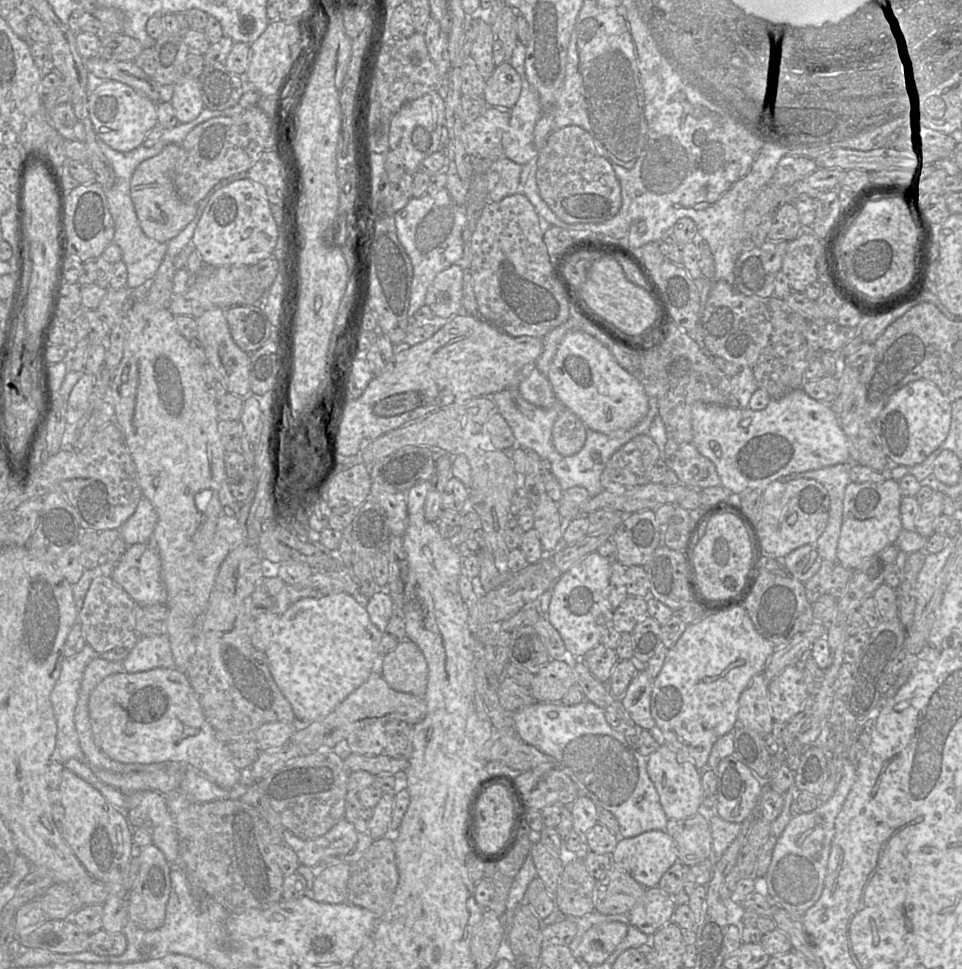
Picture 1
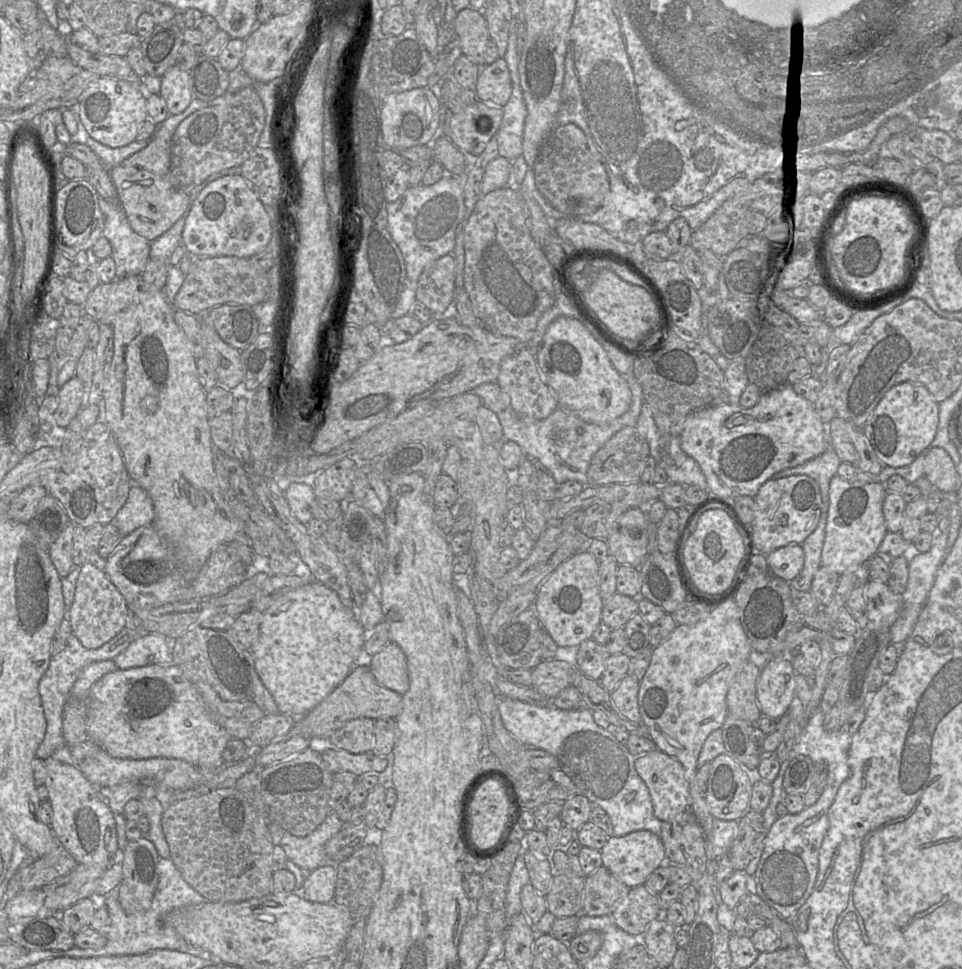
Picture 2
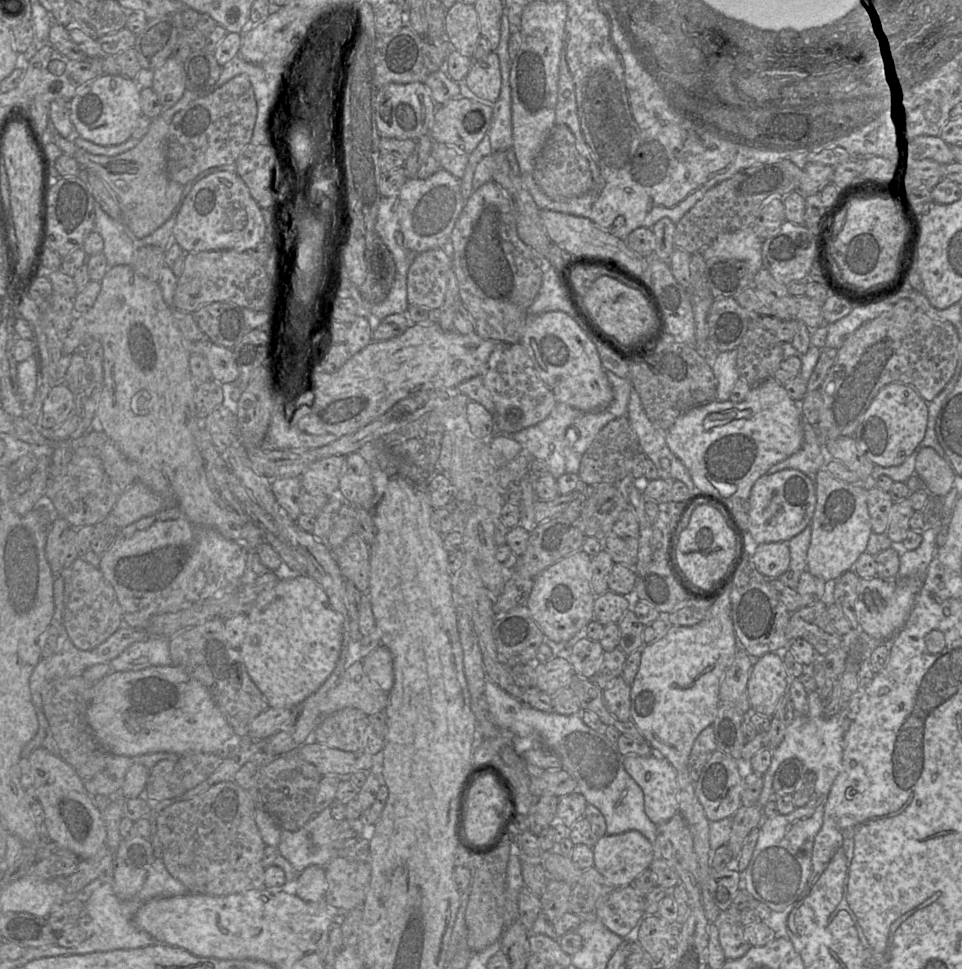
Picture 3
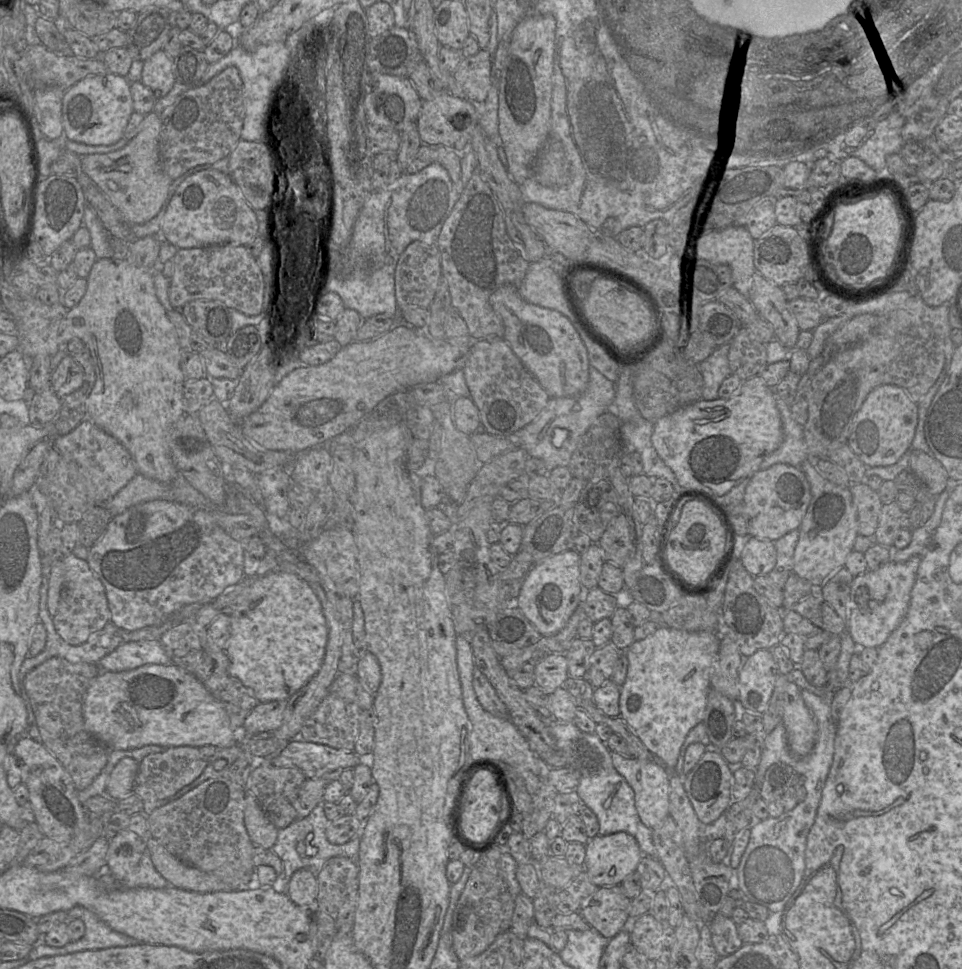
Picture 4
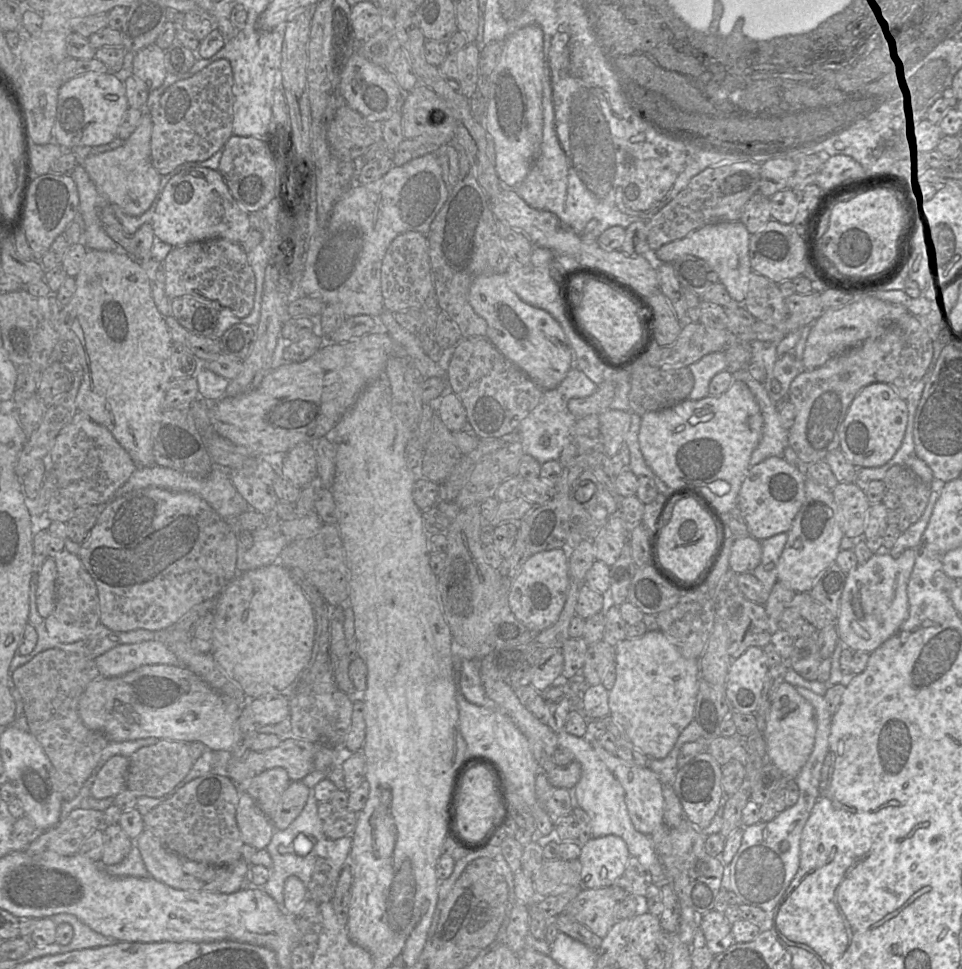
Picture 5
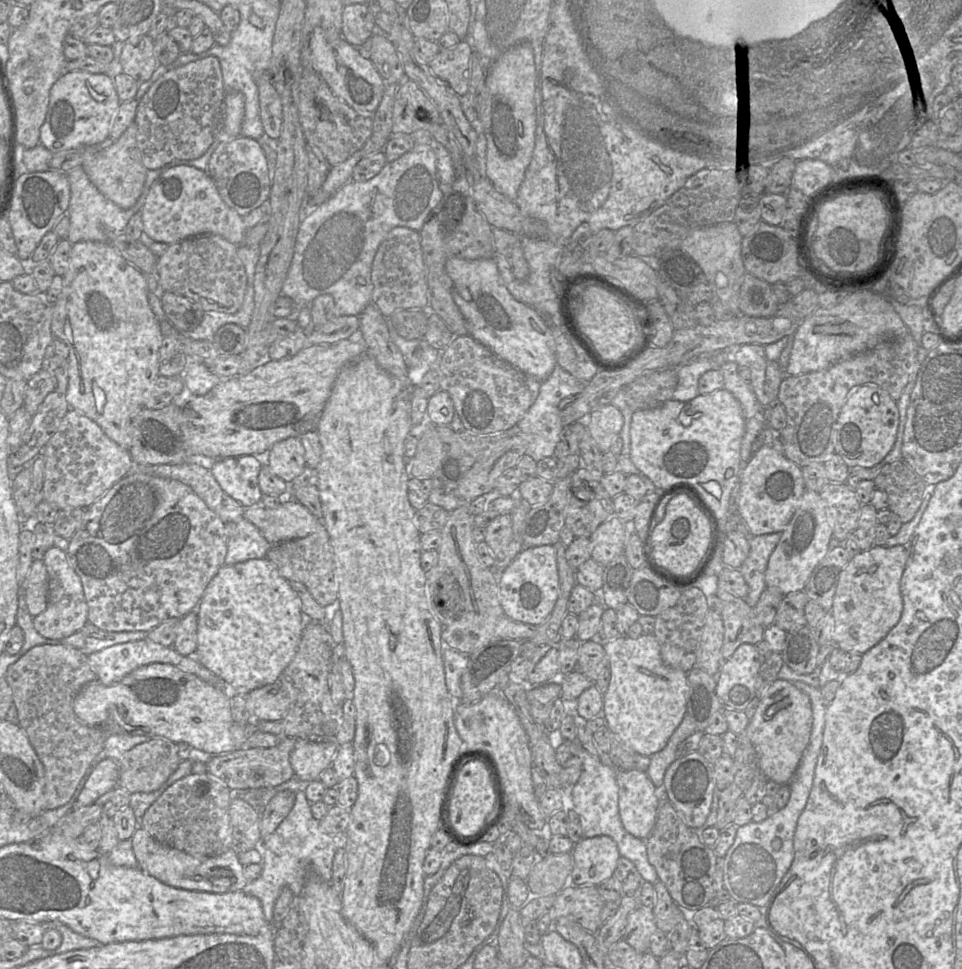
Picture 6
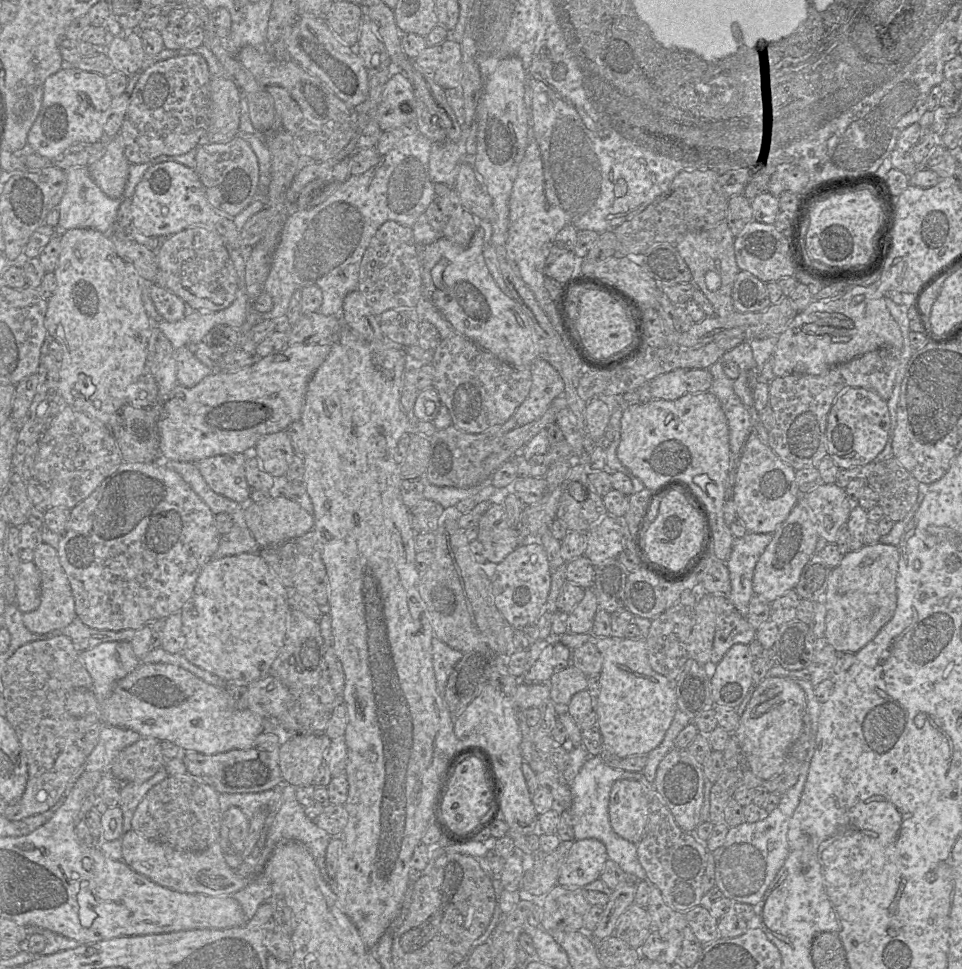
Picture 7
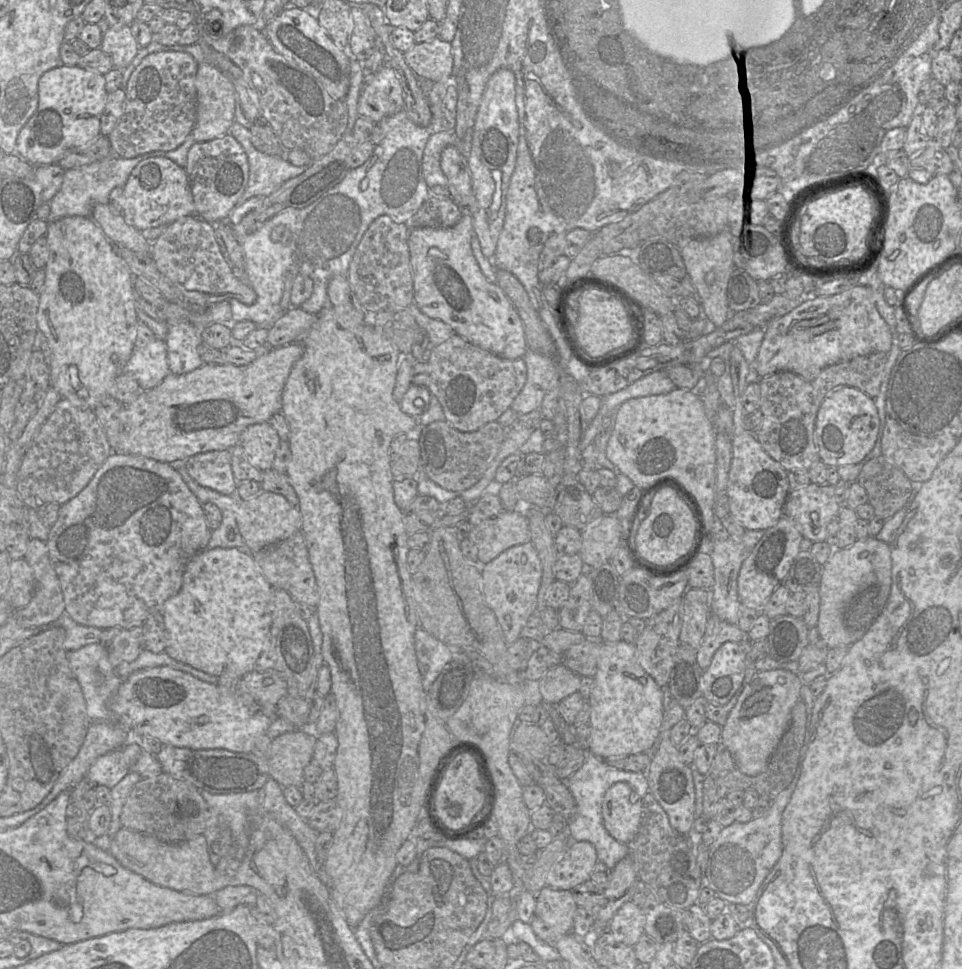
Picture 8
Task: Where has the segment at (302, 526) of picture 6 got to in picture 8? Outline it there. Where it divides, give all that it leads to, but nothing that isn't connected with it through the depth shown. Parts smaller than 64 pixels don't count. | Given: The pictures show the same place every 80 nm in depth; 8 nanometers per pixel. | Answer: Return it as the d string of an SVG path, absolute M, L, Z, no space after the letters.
M262 491L243 500L236 519L247 550L252 554L301 532L302 527L302 516L299 509L290 504L282 495L268 491Z

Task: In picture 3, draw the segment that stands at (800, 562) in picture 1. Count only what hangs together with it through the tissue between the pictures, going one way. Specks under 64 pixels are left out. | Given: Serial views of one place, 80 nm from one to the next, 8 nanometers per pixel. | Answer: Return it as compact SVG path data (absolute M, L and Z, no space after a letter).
M747 537L746 552L756 569L768 578L779 578L789 567L790 550L787 542L756 544Z

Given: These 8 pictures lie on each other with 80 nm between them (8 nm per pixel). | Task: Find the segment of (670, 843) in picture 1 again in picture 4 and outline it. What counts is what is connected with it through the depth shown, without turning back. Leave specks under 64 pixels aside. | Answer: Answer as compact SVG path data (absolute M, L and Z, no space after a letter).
M627 832L598 835L585 845L582 869L596 887L620 885L644 857L637 840Z

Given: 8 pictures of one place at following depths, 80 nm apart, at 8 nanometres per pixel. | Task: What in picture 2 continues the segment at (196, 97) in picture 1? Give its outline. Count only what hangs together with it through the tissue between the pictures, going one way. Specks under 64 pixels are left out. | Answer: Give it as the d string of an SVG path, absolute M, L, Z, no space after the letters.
M173 66L160 79L159 95L166 102L170 114L179 115L183 113L194 98L188 72Z

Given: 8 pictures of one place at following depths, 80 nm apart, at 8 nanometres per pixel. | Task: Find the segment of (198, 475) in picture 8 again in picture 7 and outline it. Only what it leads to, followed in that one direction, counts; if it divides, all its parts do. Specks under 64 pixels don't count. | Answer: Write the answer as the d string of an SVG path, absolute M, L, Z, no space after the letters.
M246 454L216 455L194 462L209 487L216 493L223 495L239 504L250 502L251 488L245 478Z

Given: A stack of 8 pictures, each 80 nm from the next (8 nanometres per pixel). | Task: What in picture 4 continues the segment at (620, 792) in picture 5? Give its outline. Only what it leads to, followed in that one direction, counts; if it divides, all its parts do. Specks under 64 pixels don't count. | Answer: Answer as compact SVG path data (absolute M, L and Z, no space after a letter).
M546 722L557 749L567 754L566 767L575 768L580 774L580 781L575 791L581 802L596 814L599 822L599 835L627 832L637 840L645 857L656 858L652 829L642 823L635 807L634 791L614 768L611 751L606 743L595 733L582 732L573 722Z

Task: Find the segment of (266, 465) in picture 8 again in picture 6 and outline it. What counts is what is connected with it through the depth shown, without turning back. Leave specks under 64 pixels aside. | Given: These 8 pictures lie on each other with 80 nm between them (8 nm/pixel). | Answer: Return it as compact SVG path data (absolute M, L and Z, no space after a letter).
M289 437L274 444L267 452L267 466L270 471L291 483L306 466L305 449L298 437Z

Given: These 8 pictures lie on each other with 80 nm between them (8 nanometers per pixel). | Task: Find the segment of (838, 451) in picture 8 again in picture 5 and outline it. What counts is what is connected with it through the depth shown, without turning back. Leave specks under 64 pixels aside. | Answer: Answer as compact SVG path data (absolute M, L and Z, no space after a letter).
M884 383L864 387L852 401L842 423L839 449L856 467L879 467L896 454L906 434L909 421L908 404L893 388Z

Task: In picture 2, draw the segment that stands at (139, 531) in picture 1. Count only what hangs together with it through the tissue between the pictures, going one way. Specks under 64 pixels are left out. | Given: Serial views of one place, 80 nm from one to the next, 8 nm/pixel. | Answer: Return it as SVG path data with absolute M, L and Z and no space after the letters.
M133 484L125 504L111 523L125 536L139 527L153 525L154 519L155 510L151 497L143 488Z

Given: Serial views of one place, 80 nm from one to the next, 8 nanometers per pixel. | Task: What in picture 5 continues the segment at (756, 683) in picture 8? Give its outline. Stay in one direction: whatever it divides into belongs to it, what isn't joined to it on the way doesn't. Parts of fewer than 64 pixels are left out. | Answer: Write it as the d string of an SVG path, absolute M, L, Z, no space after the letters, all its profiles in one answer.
M783 682L775 691L761 731L766 755L788 779L794 780L811 754L815 742L816 721L814 710L792 684Z

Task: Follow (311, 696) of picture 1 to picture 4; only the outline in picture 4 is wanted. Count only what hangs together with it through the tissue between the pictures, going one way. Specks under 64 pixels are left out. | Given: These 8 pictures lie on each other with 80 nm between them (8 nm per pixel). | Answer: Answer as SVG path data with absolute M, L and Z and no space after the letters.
M275 570L247 577L250 584L237 597L231 615L231 635L225 644L229 672L249 688L259 702L287 701L320 670L328 641L328 626L322 605L309 584L296 574Z

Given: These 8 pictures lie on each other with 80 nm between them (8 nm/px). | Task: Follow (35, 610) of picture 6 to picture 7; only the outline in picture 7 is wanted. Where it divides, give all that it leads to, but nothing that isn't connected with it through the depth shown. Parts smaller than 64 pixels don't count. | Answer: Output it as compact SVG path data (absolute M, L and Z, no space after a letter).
M33 561L18 566L16 604L22 613L38 608L41 602L41 575Z

